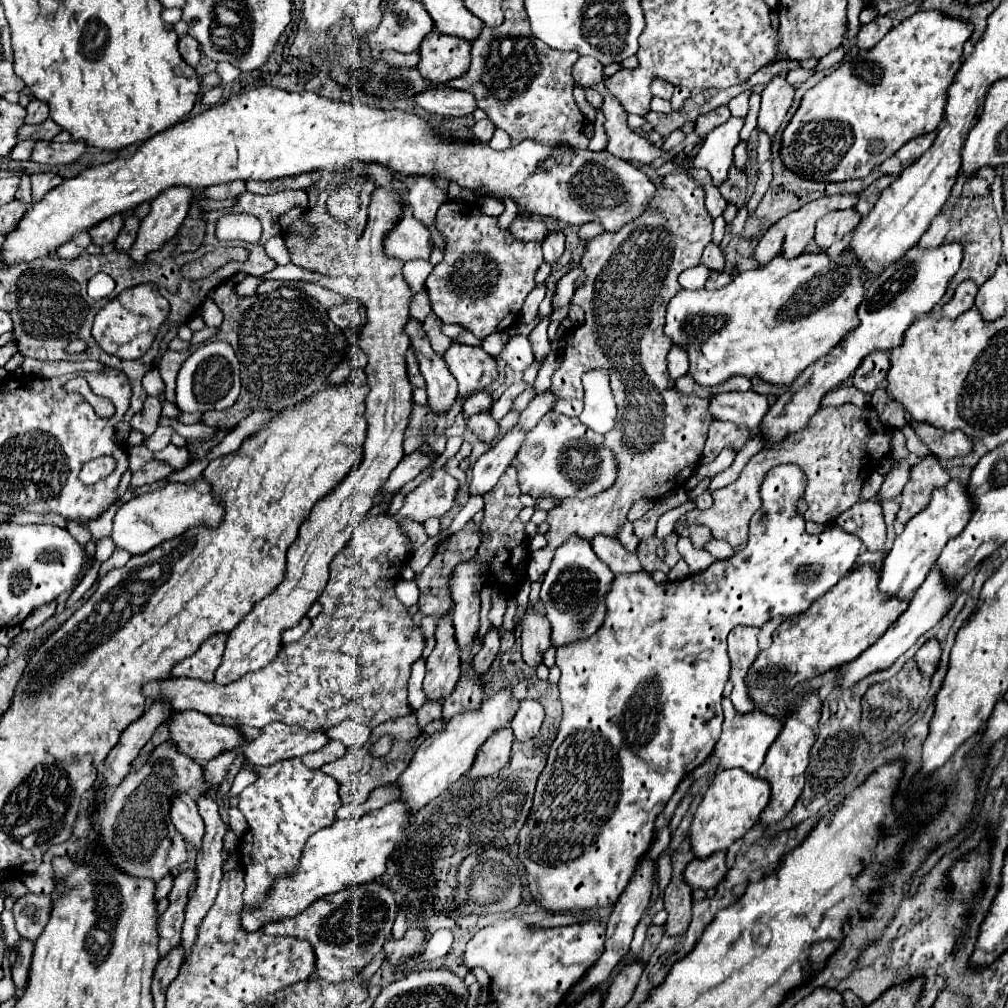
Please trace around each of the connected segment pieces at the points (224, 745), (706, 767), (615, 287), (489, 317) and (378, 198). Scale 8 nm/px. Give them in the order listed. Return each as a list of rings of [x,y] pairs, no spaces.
[[[191,709],[173,715],[169,741],[173,741],[179,751],[193,757],[201,765],[217,757],[217,753],[225,753],[225,749],[247,745],[247,739],[241,741],[241,733],[237,733],[233,725],[217,725],[209,715]]]
[[[729,697],[723,699],[723,715],[725,715],[723,733],[721,733],[721,739],[717,741],[711,757],[689,775],[695,781],[699,777],[703,777],[703,775],[711,775],[715,771],[723,771],[723,769],[731,769],[731,767],[741,767],[749,775],[757,775],[759,767],[765,761],[765,755],[767,755],[771,743],[777,739],[777,735],[783,729],[783,723],[785,723],[785,715],[777,717],[777,715],[769,715],[769,713],[763,713],[763,711],[737,713],[737,709],[733,707],[733,703],[731,703]]]
[[[669,173],[665,175],[665,181],[659,185],[657,195],[649,203],[649,209],[637,221],[627,223],[615,233],[601,233],[589,239],[585,251],[581,253],[579,267],[583,269],[585,281],[575,289],[571,303],[577,303],[585,311],[585,321],[581,325],[573,325],[571,331],[565,333],[563,357],[559,369],[551,377],[551,391],[557,397],[583,399],[581,375],[589,369],[605,369],[609,373],[609,385],[617,403],[617,425],[615,429],[605,433],[605,447],[609,447],[609,451],[617,457],[617,481],[615,485],[605,489],[605,493],[599,493],[597,497],[587,497],[585,501],[577,501],[575,497],[569,497],[569,501],[557,501],[557,497],[551,497],[555,501],[555,507],[547,513],[547,545],[529,555],[529,581],[539,579],[549,569],[555,549],[571,533],[577,533],[587,541],[591,541],[597,533],[615,537],[617,527],[625,521],[627,511],[635,501],[659,499],[669,491],[683,487],[703,455],[707,429],[715,417],[711,417],[707,411],[709,399],[681,395],[675,389],[675,381],[667,375],[665,361],[671,349],[671,341],[663,335],[665,307],[669,299],[681,289],[677,277],[681,275],[681,271],[699,265],[703,249],[711,241],[713,219],[707,213],[703,199],[703,189],[687,173]]]
[[[447,201],[439,207],[437,229],[445,235],[447,247],[445,257],[439,265],[433,267],[431,275],[427,277],[425,289],[429,293],[433,313],[443,323],[459,323],[475,337],[483,339],[495,331],[505,331],[515,325],[517,315],[521,313],[521,305],[527,297],[527,293],[535,287],[535,273],[543,261],[543,251],[539,241],[519,241],[515,239],[507,229],[501,229],[497,223],[497,217],[487,217],[481,213],[479,205],[475,203],[459,203],[459,201]]]
[[[375,189],[369,205],[369,221],[363,237],[359,239],[357,249],[357,271],[353,275],[355,281],[355,297],[367,307],[367,321],[361,333],[359,347],[367,353],[367,439],[365,439],[365,455],[363,461],[341,481],[327,497],[323,497],[311,511],[311,517],[301,527],[299,539],[291,545],[287,553],[287,567],[283,583],[265,599],[261,599],[253,611],[229,633],[223,663],[215,671],[217,683],[231,683],[243,677],[249,671],[257,671],[265,667],[277,653],[281,651],[281,635],[283,631],[295,627],[309,611],[313,601],[323,593],[329,581],[329,563],[331,559],[345,547],[353,529],[365,519],[369,513],[369,505],[389,477],[389,473],[399,465],[403,455],[403,431],[407,427],[407,419],[411,413],[411,383],[405,373],[405,351],[409,349],[409,337],[403,327],[409,319],[409,301],[413,291],[405,283],[401,269],[403,263],[391,259],[383,253],[383,237],[395,225],[401,211],[403,197],[397,191]]]

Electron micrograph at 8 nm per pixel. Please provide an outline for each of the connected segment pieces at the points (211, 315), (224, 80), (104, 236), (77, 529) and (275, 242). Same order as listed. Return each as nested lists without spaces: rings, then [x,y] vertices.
[[[207,299],[205,305],[201,307],[201,317],[205,319],[205,325],[209,327],[219,327],[223,323],[223,313],[219,309],[219,305],[215,305],[215,301]]]
[[[221,61],[221,63],[217,63],[217,75],[221,79],[221,85],[227,85],[239,77],[239,69],[227,61]]]
[[[113,215],[105,221],[101,221],[99,225],[95,225],[89,235],[93,237],[93,243],[95,245],[105,245],[105,243],[111,243],[117,239],[117,233],[123,229],[125,225],[125,217],[123,215]]]
[[[69,521],[69,525],[67,525],[67,531],[81,543],[81,545],[85,545],[89,539],[91,539],[91,533],[85,529],[85,527],[81,527],[79,525],[79,521]]]
[[[273,237],[265,243],[267,254],[276,261],[278,265],[291,263],[289,251],[283,237]]]

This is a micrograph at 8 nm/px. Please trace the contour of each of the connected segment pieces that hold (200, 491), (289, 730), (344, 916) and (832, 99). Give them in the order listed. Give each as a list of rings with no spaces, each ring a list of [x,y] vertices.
[[[199,477],[193,483],[169,483],[167,487],[151,493],[137,495],[135,499],[123,503],[117,509],[117,515],[113,519],[113,531],[111,539],[117,549],[123,549],[131,555],[141,555],[145,551],[151,551],[153,547],[161,545],[163,541],[181,535],[185,529],[205,523],[207,527],[215,527],[221,521],[223,509],[215,503],[211,485]]]
[[[269,723],[263,727],[263,733],[245,747],[247,761],[255,765],[273,765],[289,757],[301,757],[309,751],[321,749],[329,743],[327,731],[309,733],[299,725]]]
[[[371,881],[325,895],[295,917],[267,923],[263,931],[267,935],[291,935],[307,939],[317,955],[317,975],[325,981],[339,983],[345,979],[355,979],[355,975],[373,961],[373,957],[383,949],[383,943],[391,937],[395,917],[397,903],[393,891],[383,883]]]
[[[917,11],[897,27],[893,27],[873,49],[859,51],[853,59],[843,61],[833,73],[811,87],[793,119],[781,135],[781,161],[787,169],[811,181],[849,181],[867,177],[887,157],[895,155],[907,141],[925,135],[943,119],[947,89],[961,67],[965,41],[971,37],[969,23],[945,17],[937,11]]]

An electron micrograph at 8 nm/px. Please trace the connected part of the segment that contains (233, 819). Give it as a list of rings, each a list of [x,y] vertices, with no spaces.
[[[231,807],[231,811],[229,811],[229,827],[239,837],[245,833],[245,817],[237,807]]]

